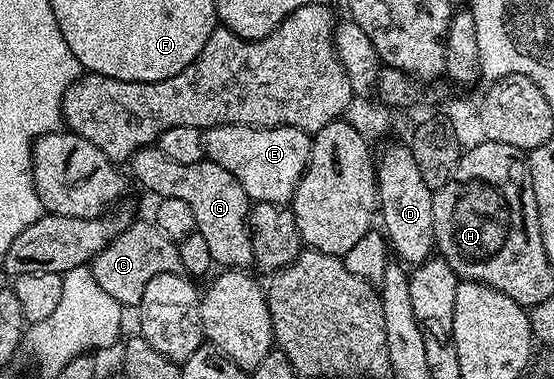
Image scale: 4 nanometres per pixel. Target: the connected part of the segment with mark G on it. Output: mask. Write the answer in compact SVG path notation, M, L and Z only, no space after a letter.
M148 146L134 152L129 167L136 182L141 187L156 192L156 197L168 196L189 202L195 219L195 231L201 234L201 238L205 238L205 242L209 242L209 254L220 269L247 270L254 265L255 251L251 230L247 226L252 201L248 200L241 182L237 182L229 170L206 158L188 164L173 162L173 158L161 154L157 146Z

